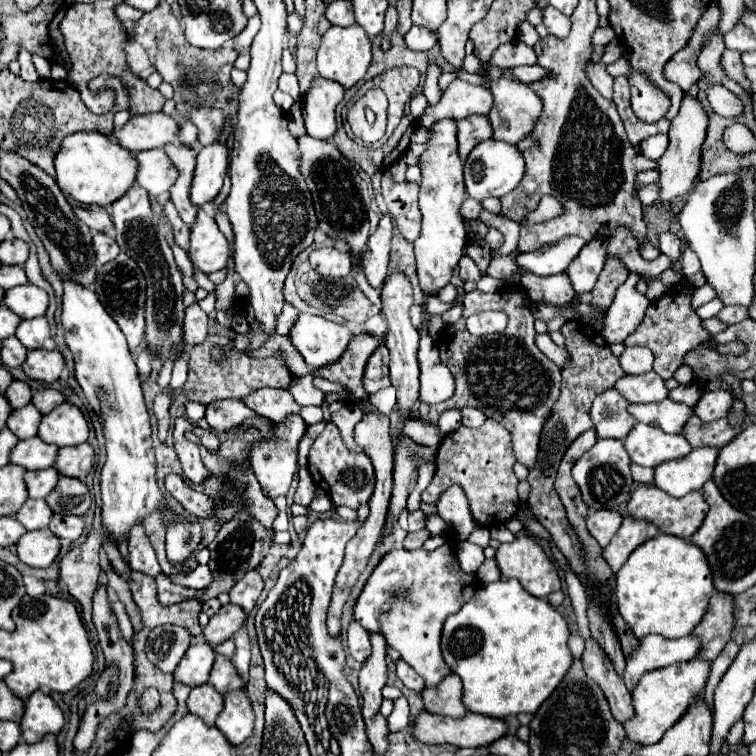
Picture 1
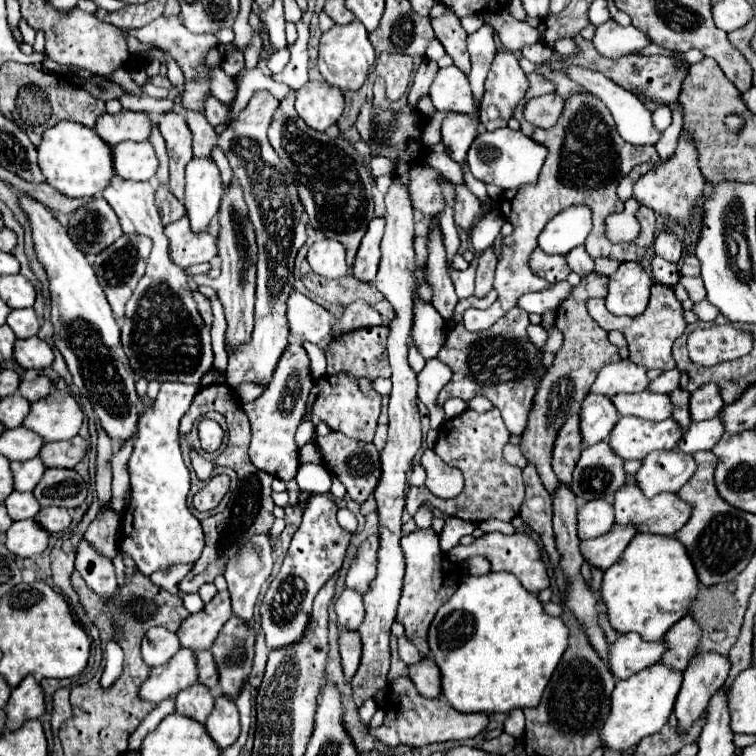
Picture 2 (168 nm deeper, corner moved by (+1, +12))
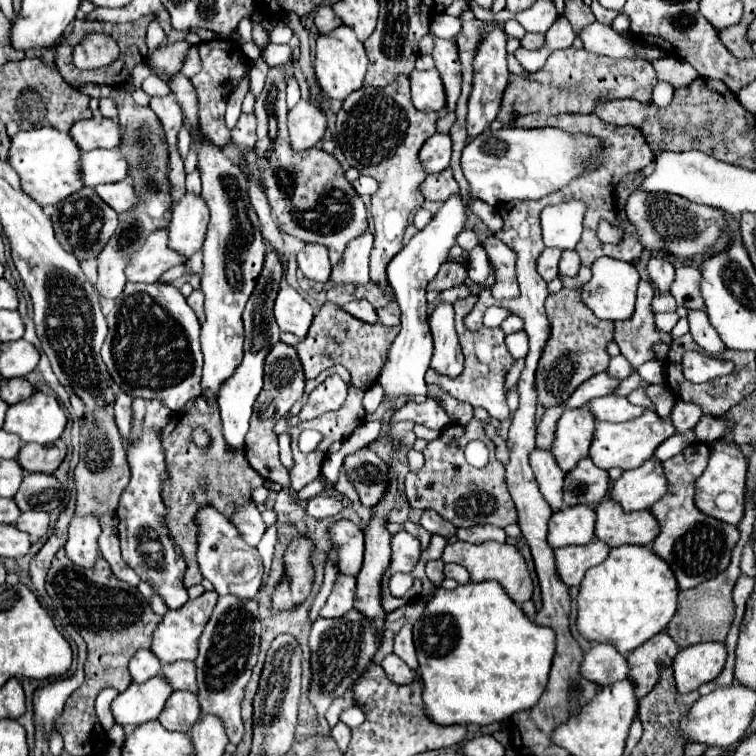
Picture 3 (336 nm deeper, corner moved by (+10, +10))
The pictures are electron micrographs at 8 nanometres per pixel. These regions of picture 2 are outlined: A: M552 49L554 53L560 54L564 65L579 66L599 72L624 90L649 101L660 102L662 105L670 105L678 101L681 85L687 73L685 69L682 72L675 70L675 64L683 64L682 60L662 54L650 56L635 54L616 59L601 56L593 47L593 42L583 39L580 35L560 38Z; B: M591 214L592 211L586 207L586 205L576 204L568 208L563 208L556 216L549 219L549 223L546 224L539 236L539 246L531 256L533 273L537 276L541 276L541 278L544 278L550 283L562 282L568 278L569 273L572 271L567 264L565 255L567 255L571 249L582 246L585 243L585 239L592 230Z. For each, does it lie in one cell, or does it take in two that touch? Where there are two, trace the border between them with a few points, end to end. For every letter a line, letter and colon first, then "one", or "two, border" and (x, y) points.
A: two, border (572, 37), (577, 50), (569, 55), (561, 56)
B: two, border (538, 248), (540, 247), (545, 252), (564, 255)

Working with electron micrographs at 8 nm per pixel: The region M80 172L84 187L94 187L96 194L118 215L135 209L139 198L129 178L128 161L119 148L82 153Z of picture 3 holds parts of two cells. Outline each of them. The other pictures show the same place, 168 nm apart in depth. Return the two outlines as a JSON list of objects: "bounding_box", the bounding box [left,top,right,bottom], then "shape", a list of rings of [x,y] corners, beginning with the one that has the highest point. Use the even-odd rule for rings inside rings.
[{"bounding_box":[80,148,130,187],"shape":[[[119,148],[95,149],[82,153],[80,172],[84,187],[96,187],[129,178],[130,167]]]},{"bounding_box":[94,178,139,215],"shape":[[[131,178],[120,180],[120,182],[97,184],[94,191],[118,215],[135,209],[139,201]]]}]

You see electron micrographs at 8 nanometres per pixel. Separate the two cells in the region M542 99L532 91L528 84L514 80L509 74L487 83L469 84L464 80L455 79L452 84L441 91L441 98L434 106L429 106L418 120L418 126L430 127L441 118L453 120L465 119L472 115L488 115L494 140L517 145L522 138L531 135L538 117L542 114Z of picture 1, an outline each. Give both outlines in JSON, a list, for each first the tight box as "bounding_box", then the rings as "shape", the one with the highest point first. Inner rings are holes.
[{"bounding_box":[487,73,542,145],"shape":[[[507,73],[501,78],[493,80],[493,82],[488,81],[487,83],[493,95],[492,109],[487,115],[493,129],[494,140],[517,145],[522,138],[531,135],[532,130],[534,130],[534,125],[538,121],[540,114],[542,114],[542,99],[539,99],[528,84],[514,80]]]},{"bounding_box":[418,79,493,127],"shape":[[[455,79],[441,91],[441,98],[434,106],[429,106],[418,120],[418,126],[430,127],[441,118],[465,119],[472,115],[487,115],[492,109],[493,95],[488,83],[475,86],[464,80]]]}]

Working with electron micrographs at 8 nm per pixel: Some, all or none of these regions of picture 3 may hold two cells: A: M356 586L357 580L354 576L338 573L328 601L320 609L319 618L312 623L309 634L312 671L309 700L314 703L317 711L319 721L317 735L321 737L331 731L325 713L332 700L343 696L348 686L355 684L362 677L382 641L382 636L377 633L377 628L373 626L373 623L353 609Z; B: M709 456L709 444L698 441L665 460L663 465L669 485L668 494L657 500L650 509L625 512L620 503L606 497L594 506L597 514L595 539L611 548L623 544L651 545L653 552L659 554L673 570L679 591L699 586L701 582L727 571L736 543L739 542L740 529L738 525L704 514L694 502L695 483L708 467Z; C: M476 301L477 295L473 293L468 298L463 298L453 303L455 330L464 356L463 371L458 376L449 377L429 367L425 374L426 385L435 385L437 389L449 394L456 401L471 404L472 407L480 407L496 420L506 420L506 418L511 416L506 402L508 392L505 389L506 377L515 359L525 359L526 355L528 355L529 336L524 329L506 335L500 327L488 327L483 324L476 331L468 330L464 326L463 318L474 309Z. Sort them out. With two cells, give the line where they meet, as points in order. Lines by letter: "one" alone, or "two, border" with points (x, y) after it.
A: two, border (352, 609), (340, 617), (319, 617)
B: two, border (650, 509), (660, 526), (660, 531), (651, 542), (651, 545)
C: two, border (506, 335), (504, 338), (505, 346), (515, 358)

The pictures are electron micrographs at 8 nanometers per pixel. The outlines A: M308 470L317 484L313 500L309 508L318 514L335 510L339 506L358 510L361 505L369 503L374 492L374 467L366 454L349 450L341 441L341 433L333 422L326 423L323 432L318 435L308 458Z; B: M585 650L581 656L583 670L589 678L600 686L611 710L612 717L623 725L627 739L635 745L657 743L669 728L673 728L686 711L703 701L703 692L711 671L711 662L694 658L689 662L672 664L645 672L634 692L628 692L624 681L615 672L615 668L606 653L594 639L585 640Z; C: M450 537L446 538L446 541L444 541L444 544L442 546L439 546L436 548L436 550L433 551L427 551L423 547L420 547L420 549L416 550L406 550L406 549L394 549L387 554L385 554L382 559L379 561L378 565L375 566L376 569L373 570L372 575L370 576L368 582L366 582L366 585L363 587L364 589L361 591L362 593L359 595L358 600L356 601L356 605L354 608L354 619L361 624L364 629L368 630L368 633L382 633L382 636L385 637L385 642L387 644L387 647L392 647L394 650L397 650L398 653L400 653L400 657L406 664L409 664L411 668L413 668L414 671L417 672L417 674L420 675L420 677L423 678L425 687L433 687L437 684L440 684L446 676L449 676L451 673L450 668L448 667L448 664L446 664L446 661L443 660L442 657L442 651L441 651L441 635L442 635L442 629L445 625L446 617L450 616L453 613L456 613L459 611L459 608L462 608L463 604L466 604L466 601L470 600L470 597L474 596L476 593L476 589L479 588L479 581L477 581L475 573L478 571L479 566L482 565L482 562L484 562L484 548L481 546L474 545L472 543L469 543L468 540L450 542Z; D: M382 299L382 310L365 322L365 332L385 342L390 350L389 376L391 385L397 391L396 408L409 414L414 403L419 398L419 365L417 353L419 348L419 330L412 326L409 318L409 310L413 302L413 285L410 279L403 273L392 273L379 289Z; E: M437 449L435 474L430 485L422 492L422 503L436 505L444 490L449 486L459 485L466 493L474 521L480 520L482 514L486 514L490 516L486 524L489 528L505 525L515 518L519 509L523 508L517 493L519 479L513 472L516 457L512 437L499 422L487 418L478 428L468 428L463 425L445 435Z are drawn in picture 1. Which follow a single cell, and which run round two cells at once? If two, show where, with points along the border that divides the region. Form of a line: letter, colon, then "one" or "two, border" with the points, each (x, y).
A: two, border (317, 490), (320, 489), (326, 493), (331, 502), (332, 509)
B: two, border (631, 693), (634, 716), (623, 725)
C: two, border (455, 544), (453, 550), (459, 565), (465, 571), (474, 573)
D: two, border (380, 311), (386, 320), (386, 333), (383, 340)
E: one

